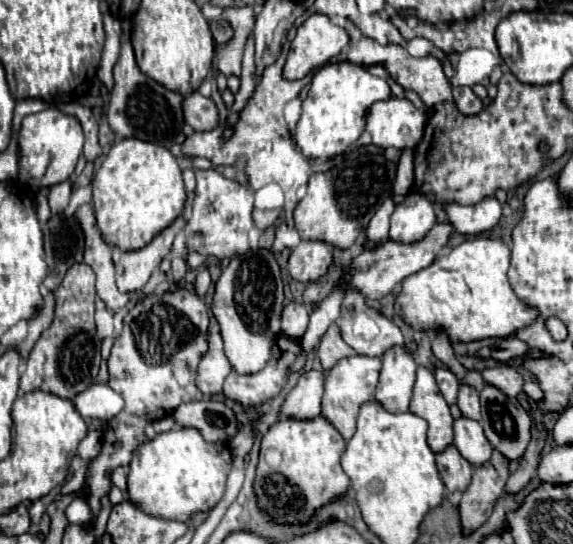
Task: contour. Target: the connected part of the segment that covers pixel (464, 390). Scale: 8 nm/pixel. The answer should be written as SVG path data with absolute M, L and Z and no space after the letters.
M461 386L459 388L457 406L459 406L459 410L461 410L461 414L465 418L481 420L481 414L479 414L479 394L471 386Z

